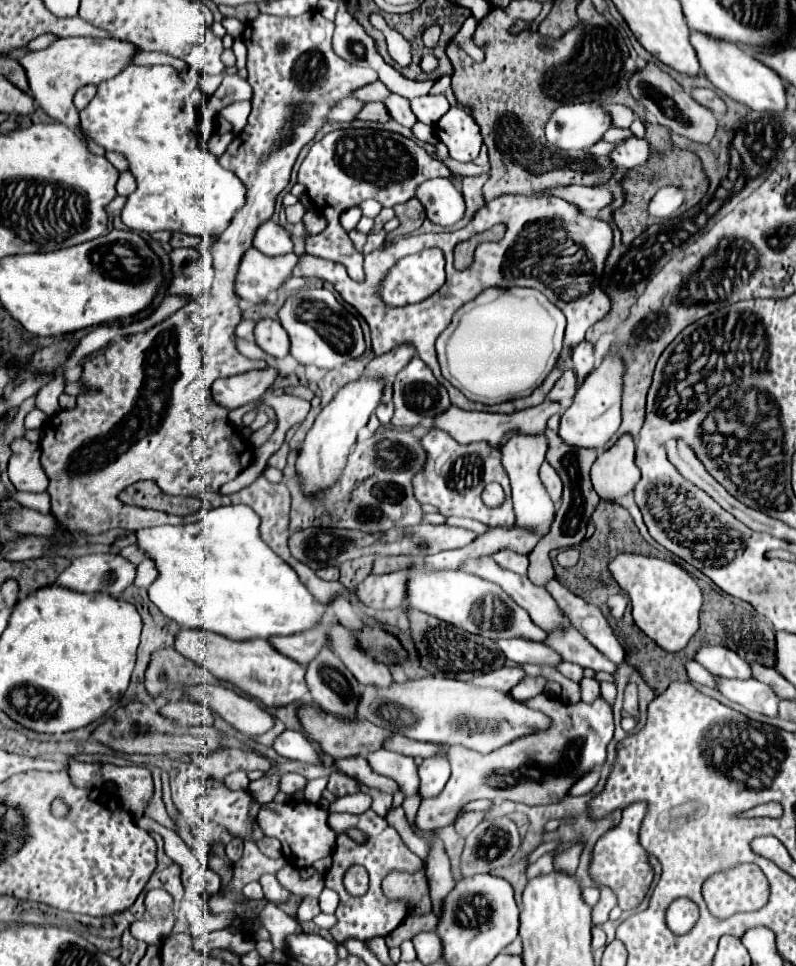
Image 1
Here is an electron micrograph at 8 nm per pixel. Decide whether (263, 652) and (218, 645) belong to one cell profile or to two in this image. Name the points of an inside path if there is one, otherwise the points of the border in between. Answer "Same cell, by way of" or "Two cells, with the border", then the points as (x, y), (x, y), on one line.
Same cell, by way of (241, 649)

